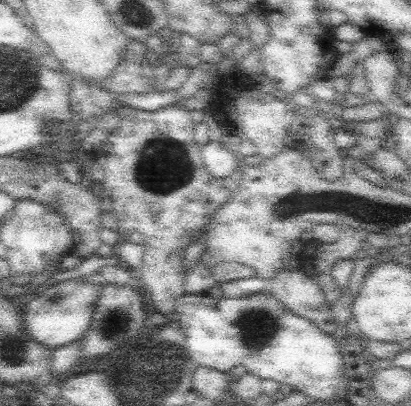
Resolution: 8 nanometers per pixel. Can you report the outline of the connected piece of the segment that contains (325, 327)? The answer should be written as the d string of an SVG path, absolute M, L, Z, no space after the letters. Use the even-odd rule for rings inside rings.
M304 268L280 269L267 280L267 291L294 314L314 322L326 334L334 334L337 324L332 305L326 300L322 287Z

